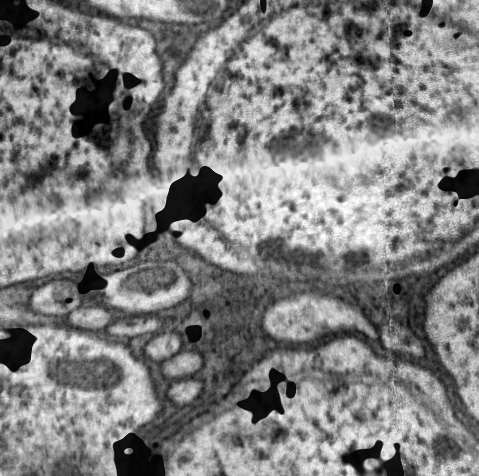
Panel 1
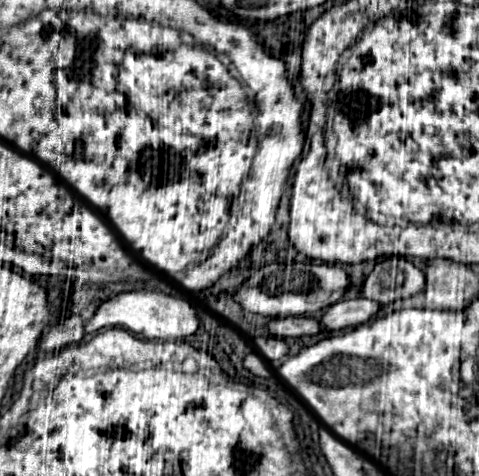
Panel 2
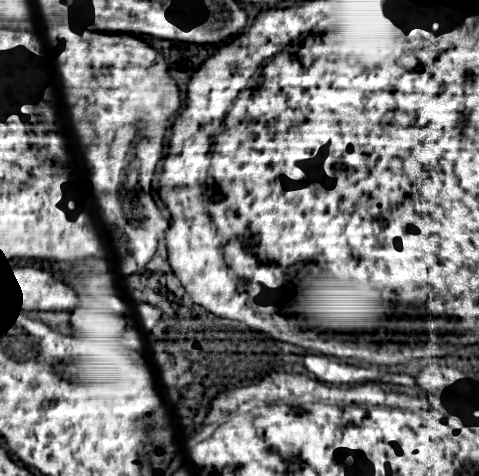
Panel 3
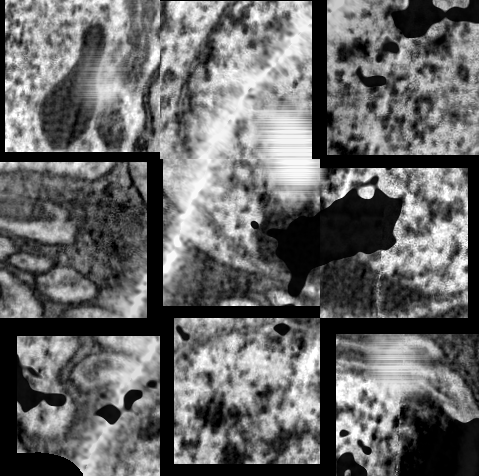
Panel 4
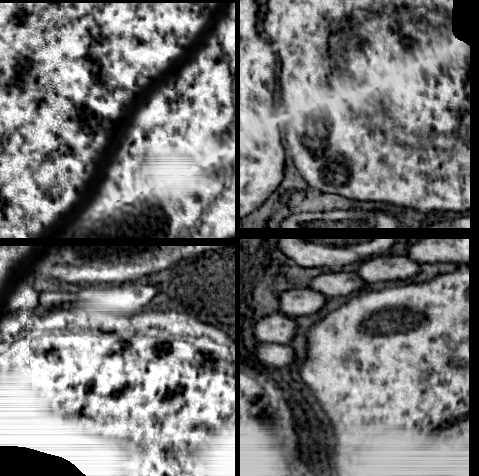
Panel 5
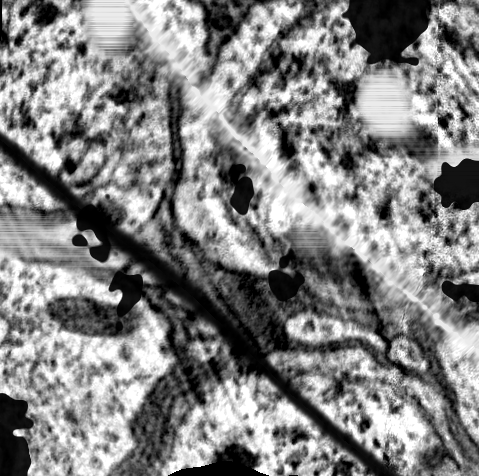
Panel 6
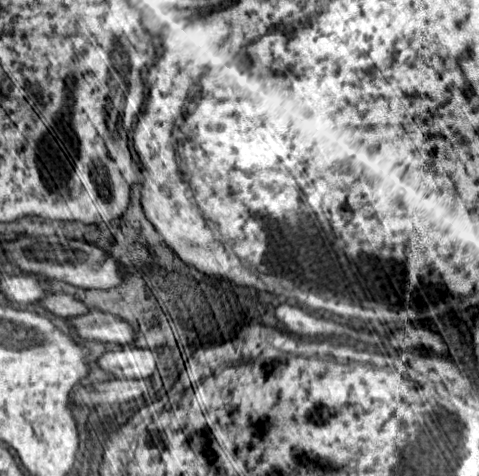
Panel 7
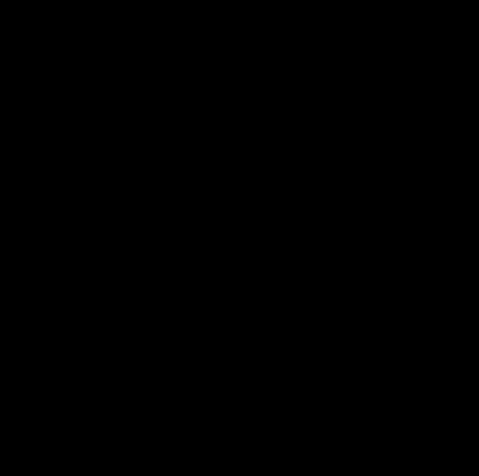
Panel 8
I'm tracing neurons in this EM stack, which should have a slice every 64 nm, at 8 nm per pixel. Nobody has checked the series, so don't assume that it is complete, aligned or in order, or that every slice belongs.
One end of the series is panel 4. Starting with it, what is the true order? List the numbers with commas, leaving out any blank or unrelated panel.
4, 7, 3, 5, 6, 1, 2

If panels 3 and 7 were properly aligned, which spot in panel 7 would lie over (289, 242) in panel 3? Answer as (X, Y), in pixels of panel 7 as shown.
(276, 200)

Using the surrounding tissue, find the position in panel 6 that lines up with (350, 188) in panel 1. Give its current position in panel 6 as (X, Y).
(402, 217)

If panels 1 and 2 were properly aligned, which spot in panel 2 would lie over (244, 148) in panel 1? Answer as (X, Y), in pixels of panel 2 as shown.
(209, 156)

